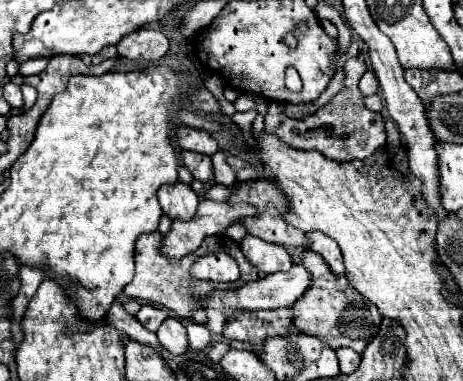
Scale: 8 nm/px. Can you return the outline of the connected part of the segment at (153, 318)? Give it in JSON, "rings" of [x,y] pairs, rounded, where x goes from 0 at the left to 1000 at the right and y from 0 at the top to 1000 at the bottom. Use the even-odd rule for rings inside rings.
{"rings":[[[322,798],[305,803],[305,814],[292,824],[292,835],[305,840],[305,850],[309,850],[322,871],[339,871],[339,861],[348,856],[348,845],[361,840],[365,829],[369,829],[365,814],[339,808],[339,803],[322,803]]]}

